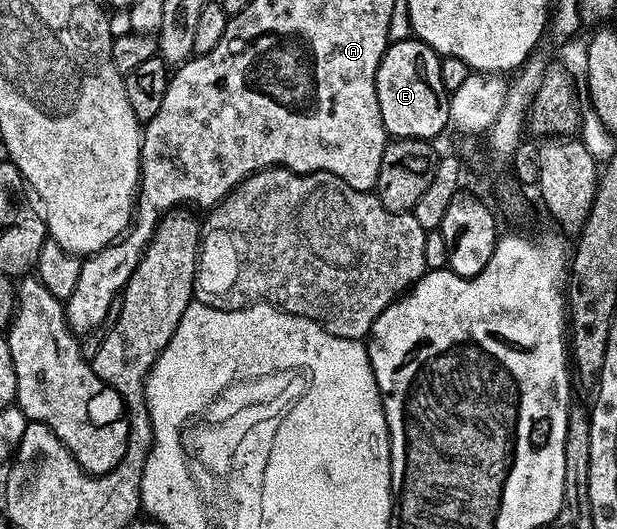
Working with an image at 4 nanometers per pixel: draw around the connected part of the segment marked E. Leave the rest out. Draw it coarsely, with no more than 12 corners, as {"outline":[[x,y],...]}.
{"outline":[[391,43],[377,70],[389,137],[451,125],[441,55]]}

